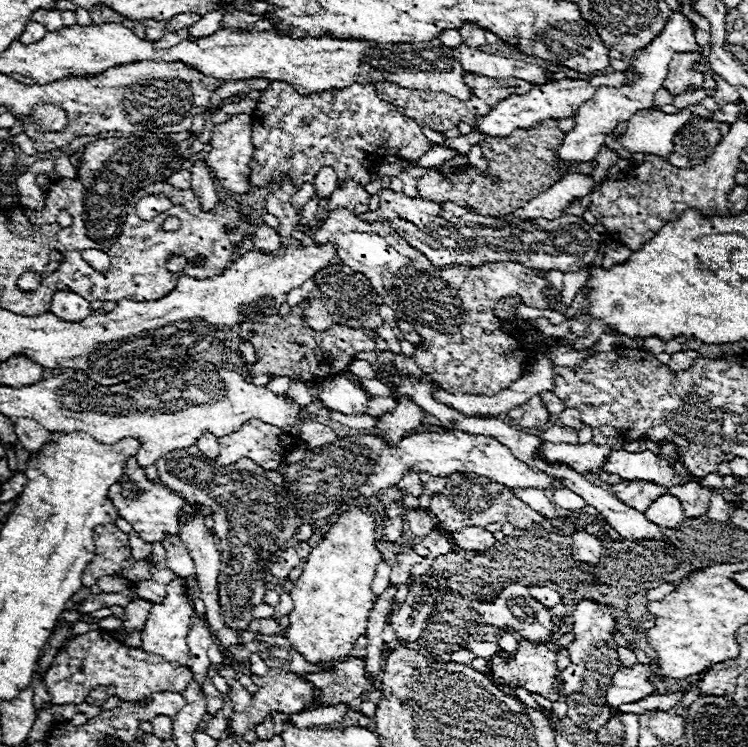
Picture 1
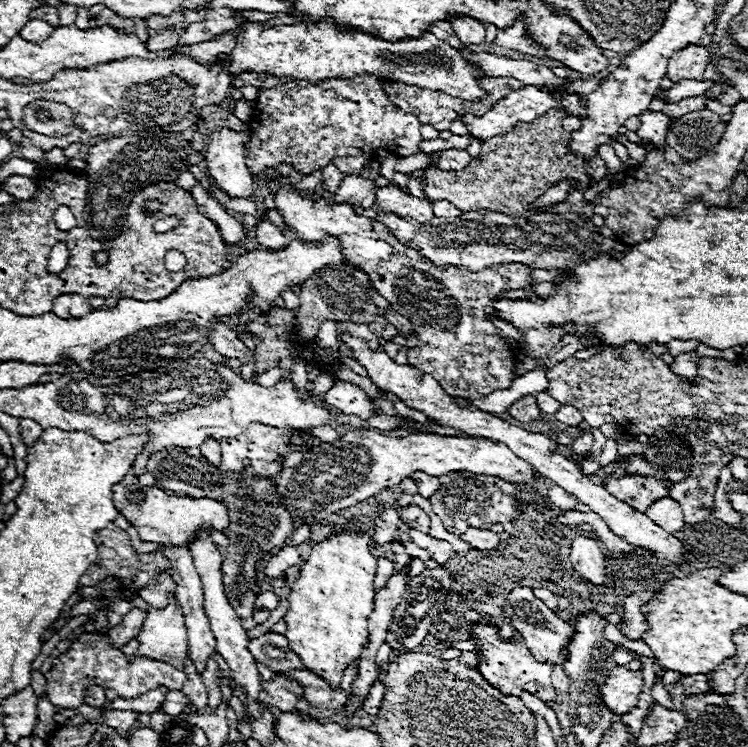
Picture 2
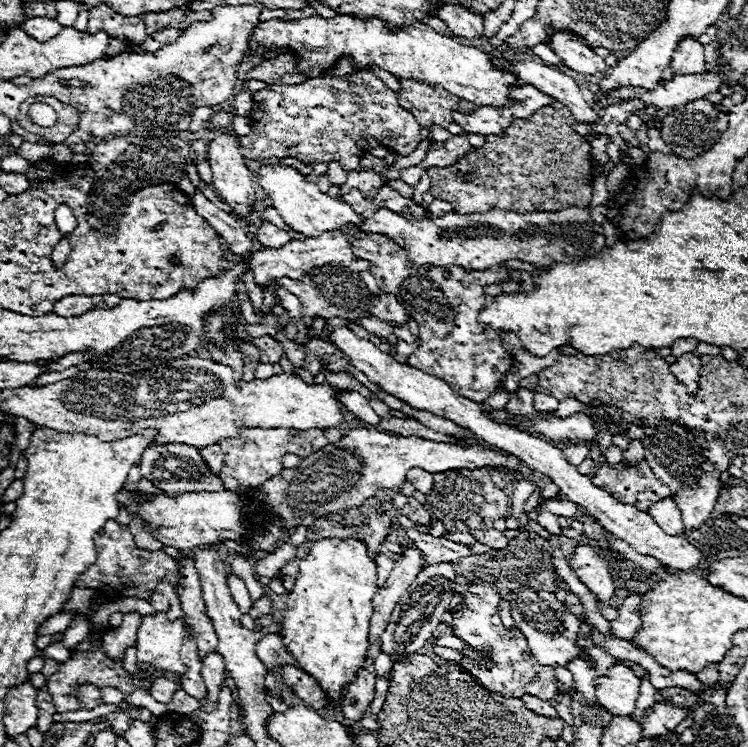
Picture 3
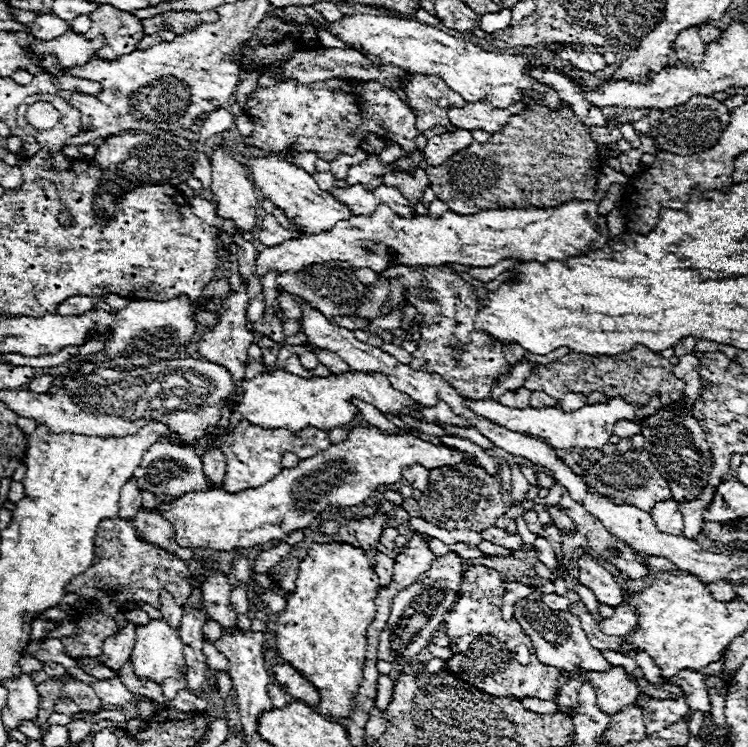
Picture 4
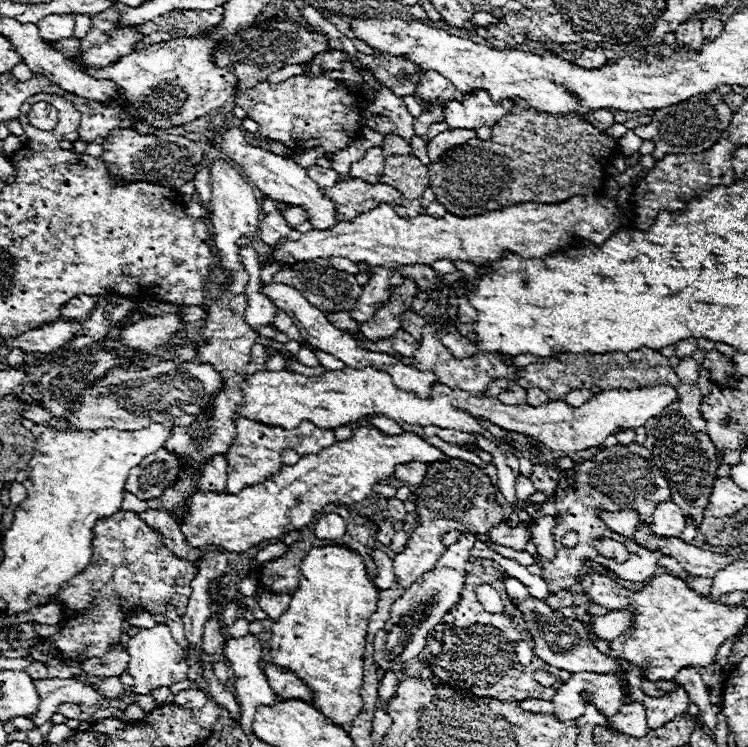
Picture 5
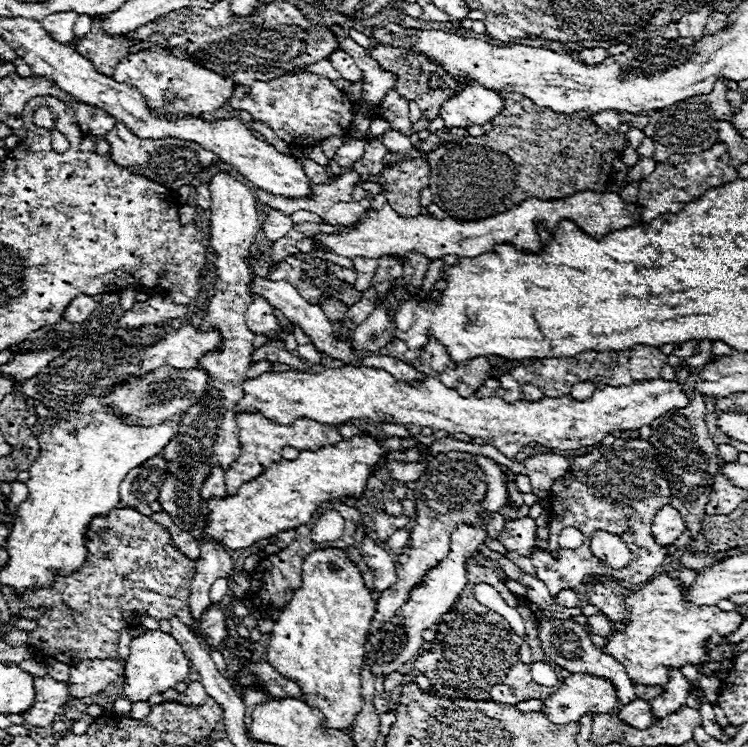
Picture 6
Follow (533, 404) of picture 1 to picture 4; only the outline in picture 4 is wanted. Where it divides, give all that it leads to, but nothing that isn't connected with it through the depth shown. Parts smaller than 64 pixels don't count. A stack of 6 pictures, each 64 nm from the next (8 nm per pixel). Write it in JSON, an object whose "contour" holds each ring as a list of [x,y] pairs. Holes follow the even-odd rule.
{"contour":[[[518,388],[514,392],[506,392],[500,396],[500,402],[504,406],[514,406],[514,408],[530,408],[530,392],[526,388]]]}

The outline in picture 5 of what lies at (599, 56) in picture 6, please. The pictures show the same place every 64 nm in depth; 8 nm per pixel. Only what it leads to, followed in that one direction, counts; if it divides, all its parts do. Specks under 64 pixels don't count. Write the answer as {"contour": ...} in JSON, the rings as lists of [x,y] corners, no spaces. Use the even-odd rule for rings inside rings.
{"contour":[[[584,48],[580,56],[574,56],[574,58],[572,58],[572,62],[578,64],[578,66],[584,66],[584,68],[588,68],[588,70],[592,70],[592,68],[604,66],[604,62],[608,62],[608,60],[606,60],[606,56],[604,56],[602,50],[586,50],[586,48]]]}

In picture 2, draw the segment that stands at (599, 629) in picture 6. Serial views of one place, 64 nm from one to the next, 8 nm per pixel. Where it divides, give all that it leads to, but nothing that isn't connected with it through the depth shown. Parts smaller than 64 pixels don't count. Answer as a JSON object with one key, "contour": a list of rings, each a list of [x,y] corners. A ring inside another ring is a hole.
{"contour":[[[636,592],[632,596],[626,598],[624,602],[624,618],[622,618],[622,632],[630,638],[630,640],[640,640],[640,636],[648,630],[648,622],[646,616],[642,612],[642,606],[646,602],[650,602],[652,598],[656,598],[656,592]]]}

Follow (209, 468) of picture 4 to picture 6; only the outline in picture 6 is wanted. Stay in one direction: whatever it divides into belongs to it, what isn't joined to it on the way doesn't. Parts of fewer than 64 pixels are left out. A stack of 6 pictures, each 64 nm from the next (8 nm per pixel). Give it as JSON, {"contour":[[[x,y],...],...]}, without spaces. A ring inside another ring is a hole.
{"contour":[[[214,466],[208,474],[208,478],[204,480],[202,488],[200,488],[200,496],[202,498],[224,498],[226,496],[226,484],[224,484],[224,470],[220,466]]]}

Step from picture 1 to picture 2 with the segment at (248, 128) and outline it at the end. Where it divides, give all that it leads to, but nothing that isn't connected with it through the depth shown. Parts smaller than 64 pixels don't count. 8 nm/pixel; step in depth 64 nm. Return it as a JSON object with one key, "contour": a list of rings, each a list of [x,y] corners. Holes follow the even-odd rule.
{"contour":[[[218,128],[210,136],[206,168],[218,188],[230,198],[248,198],[252,194],[254,176],[244,164],[248,140],[250,130],[236,132],[230,128]]]}

